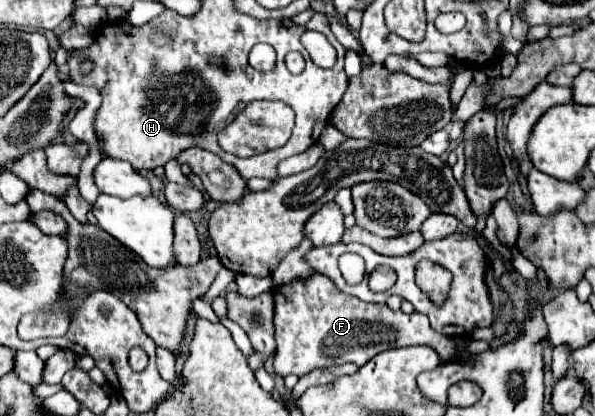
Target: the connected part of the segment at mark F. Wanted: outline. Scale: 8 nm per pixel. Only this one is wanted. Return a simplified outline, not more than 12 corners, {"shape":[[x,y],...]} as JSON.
{"shape":[[321,273],[273,289],[273,373],[361,367],[393,347],[453,337],[337,291]]}

